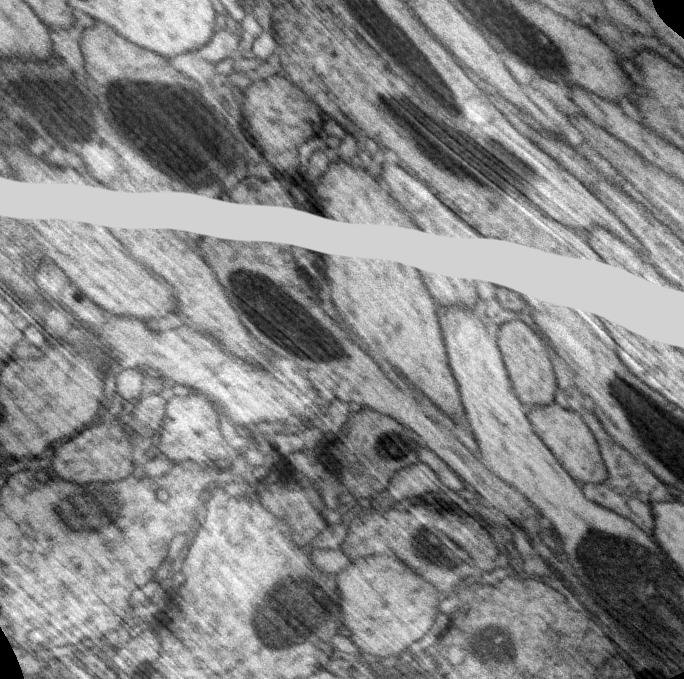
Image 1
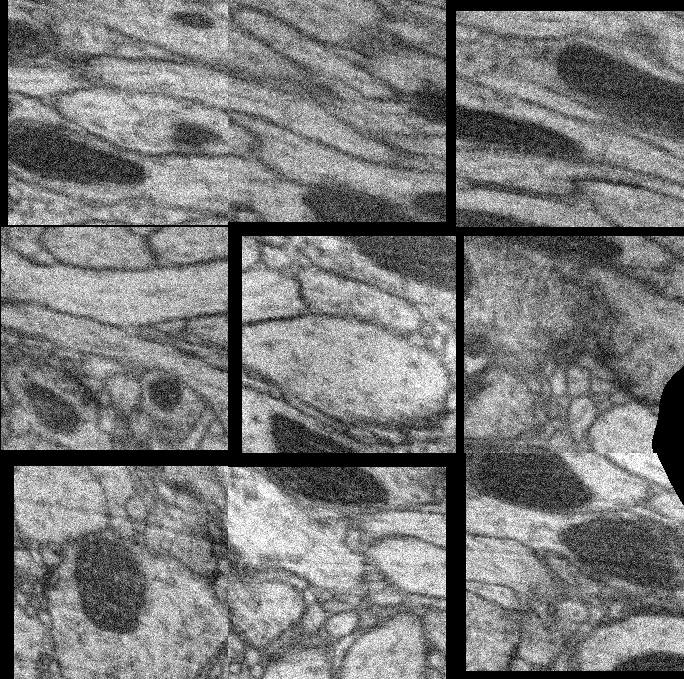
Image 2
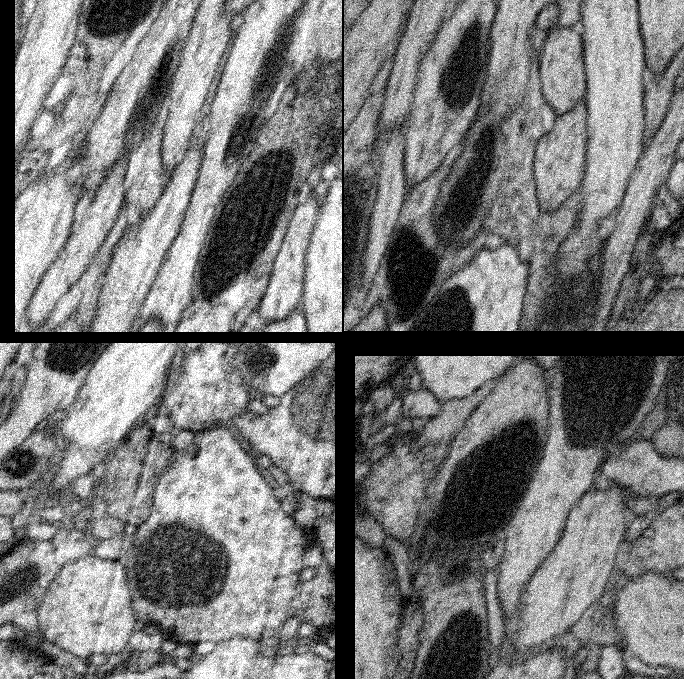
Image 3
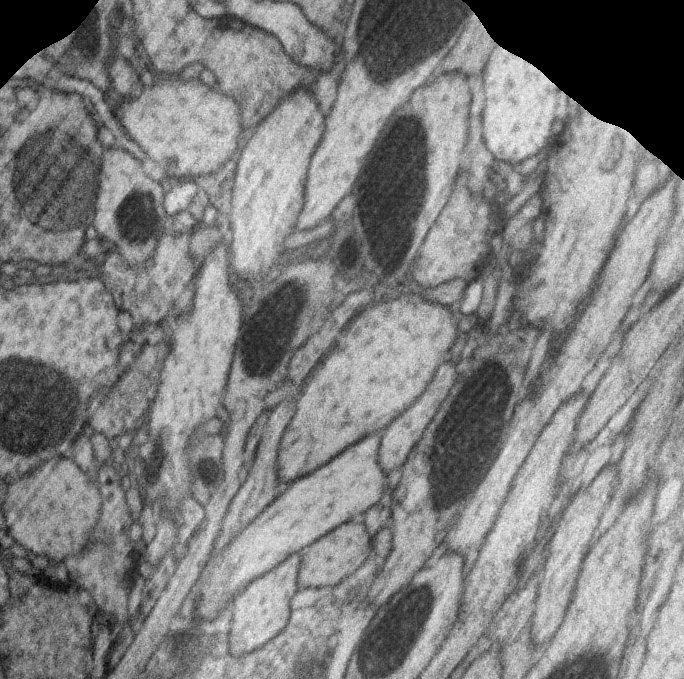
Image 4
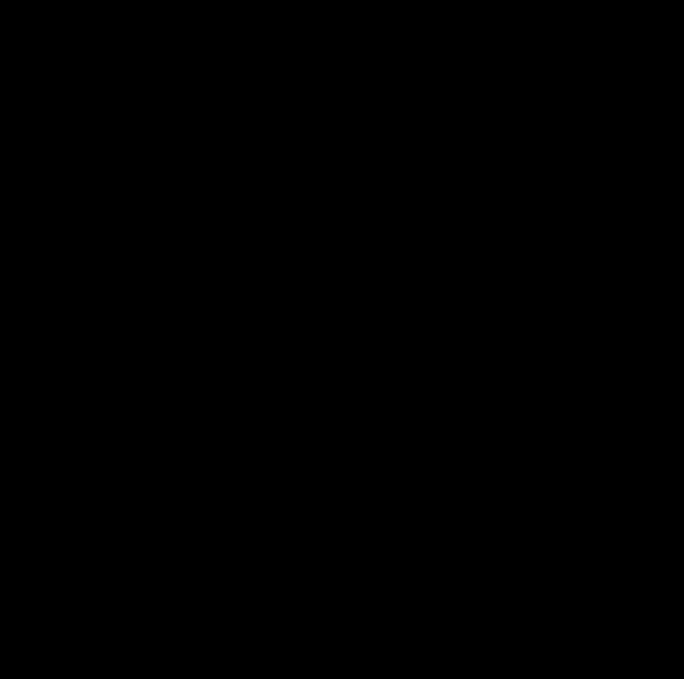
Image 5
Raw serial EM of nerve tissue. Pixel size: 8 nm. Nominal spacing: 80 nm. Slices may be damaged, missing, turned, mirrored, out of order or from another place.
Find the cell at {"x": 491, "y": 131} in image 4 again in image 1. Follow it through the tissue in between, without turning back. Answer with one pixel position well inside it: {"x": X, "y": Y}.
{"x": 172, "y": 14}

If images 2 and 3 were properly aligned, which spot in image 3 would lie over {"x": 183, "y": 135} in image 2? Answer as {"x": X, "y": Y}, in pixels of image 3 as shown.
{"x": 462, "y": 83}

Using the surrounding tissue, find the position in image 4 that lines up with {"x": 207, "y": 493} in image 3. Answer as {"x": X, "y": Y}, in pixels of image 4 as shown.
{"x": 63, "y": 337}

